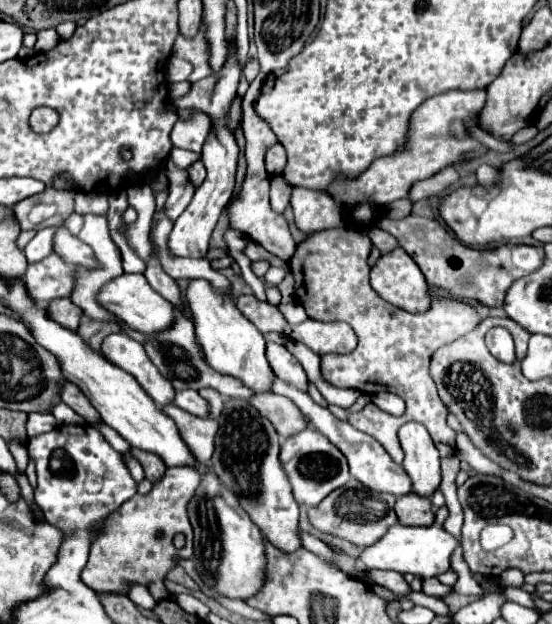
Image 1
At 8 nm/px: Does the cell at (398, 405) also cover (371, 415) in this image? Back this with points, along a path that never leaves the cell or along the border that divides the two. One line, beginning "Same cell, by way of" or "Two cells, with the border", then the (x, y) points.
Two cells, with the border (371, 402), (377, 405), (379, 409), (391, 415), (403, 415), (406, 409), (405, 401), (398, 395), (395, 395), (395, 393), (388, 391)

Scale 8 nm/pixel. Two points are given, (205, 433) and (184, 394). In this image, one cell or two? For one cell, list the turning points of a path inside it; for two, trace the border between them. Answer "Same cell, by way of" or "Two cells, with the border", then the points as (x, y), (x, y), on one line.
Two cells, with the border (172, 402), (177, 407), (197, 417), (207, 418)

